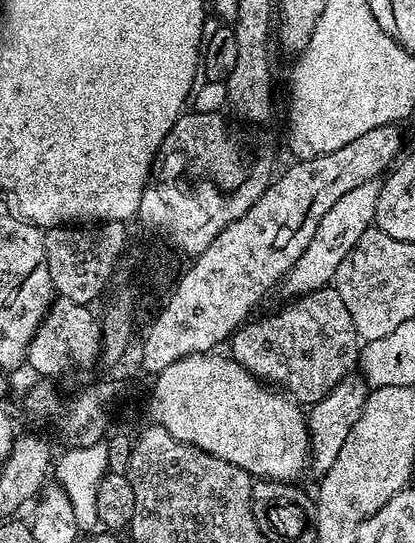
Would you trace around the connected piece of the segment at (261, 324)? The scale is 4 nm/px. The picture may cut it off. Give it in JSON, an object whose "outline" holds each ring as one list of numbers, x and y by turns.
{"outline":[[334,287,316,289,285,304,289,305,266,317,246,320,229,338,227,353,251,375,284,391,302,406,312,407,354,372,359,361,359,336]]}

